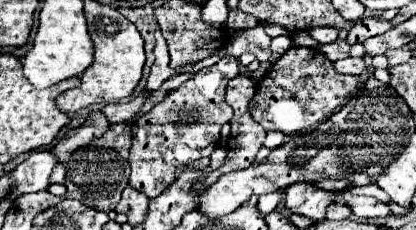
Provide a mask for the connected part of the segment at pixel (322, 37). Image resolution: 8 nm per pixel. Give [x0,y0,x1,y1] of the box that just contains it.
[306,27,338,44]

